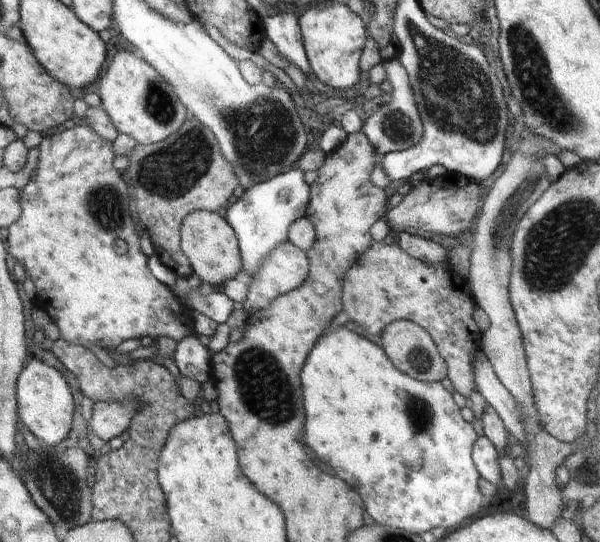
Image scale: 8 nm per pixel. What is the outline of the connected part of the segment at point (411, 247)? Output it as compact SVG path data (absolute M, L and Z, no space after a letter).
M401 232L395 236L397 244L404 251L407 251L407 254L422 260L424 263L438 265L443 261L449 260L446 250L431 239L425 239L419 235L406 232Z

